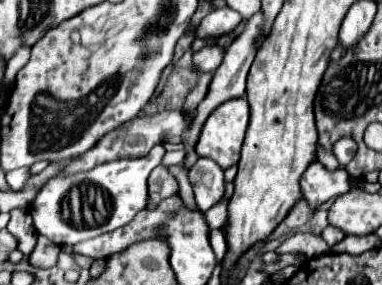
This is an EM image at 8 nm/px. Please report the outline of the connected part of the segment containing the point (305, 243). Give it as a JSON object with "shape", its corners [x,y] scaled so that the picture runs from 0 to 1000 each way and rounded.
{"shape":[[[777,811],[725,867],[725,888],[762,888],[762,881],[793,888],[804,902],[830,902],[830,895],[851,895],[861,881],[861,860],[835,825]]]}

